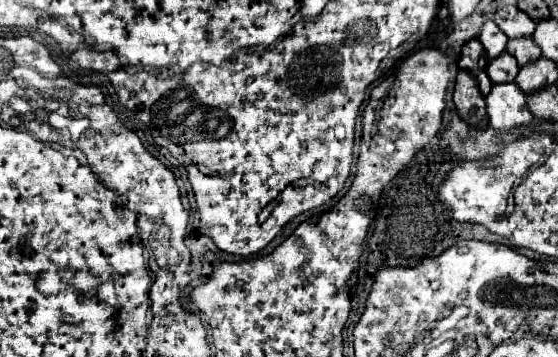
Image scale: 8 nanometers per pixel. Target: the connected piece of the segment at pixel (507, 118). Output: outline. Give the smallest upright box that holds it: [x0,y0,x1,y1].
[485,84,533,132]

